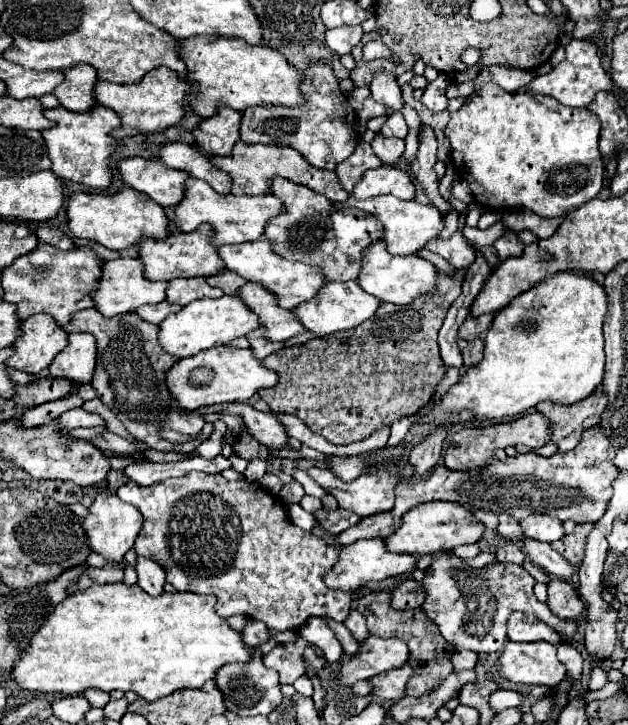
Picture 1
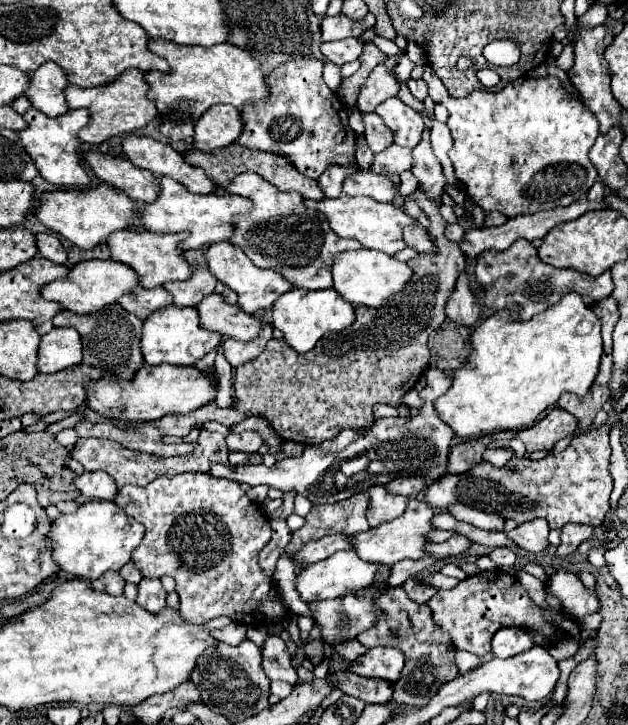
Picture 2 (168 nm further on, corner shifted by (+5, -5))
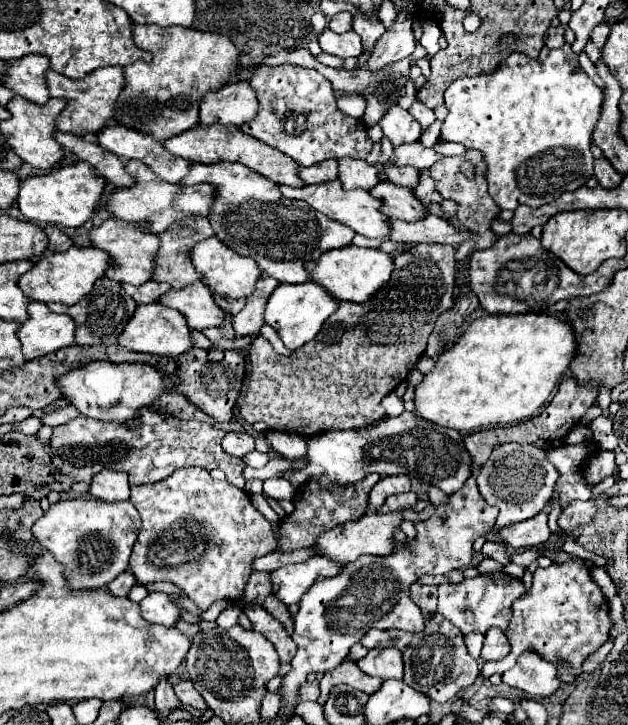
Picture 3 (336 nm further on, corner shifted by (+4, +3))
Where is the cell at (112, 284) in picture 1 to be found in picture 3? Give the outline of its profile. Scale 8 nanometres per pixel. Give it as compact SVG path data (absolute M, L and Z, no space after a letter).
M72 246L66 252L46 252L34 266L18 278L20 290L38 302L62 302L62 304L76 304L80 302L94 286L94 282L108 270L110 256L98 248L80 248Z

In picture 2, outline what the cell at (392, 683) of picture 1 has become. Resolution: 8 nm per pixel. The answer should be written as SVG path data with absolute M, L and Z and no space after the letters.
M339 670L331 676L331 680L345 694L363 700L365 704L385 704L391 700L391 694L393 694L393 684L379 678L363 678L363 676L345 674L343 670Z

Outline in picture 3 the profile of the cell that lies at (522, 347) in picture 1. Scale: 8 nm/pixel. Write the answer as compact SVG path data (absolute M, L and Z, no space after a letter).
M536 312L514 316L480 316L450 348L438 356L434 368L426 372L422 382L414 388L414 414L426 422L454 428L460 434L530 420L536 416L536 410L548 402L548 396L556 388L558 380L566 374L570 362L574 360L574 346L576 342L570 324L554 316Z

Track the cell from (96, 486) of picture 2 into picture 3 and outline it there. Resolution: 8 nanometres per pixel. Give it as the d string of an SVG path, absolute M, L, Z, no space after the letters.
M102 470L90 484L90 494L104 502L122 502L130 498L130 482L126 472Z

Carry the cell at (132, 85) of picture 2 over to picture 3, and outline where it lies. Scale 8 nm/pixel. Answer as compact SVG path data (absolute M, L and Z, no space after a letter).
M122 66L120 68L100 68L90 74L86 74L82 80L70 80L62 74L54 74L54 70L46 70L46 84L50 90L50 96L60 96L66 98L66 108L60 112L56 118L56 130L76 134L76 136L86 136L86 134L96 134L104 126L112 122L114 116L114 102L118 94L122 92L124 86L124 74Z

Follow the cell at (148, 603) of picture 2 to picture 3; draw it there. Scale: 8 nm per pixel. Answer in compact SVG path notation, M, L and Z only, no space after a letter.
M150 592L142 602L140 602L142 618L152 624L160 624L166 628L176 626L180 620L180 610L172 604L170 596L164 592Z

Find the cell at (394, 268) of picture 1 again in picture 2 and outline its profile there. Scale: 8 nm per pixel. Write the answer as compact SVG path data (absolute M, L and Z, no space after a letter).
M353 250L337 256L337 262L333 262L333 288L349 300L353 306L367 306L367 308L383 308L391 302L393 296L397 296L413 278L413 270L405 264L395 260L393 256L377 250Z

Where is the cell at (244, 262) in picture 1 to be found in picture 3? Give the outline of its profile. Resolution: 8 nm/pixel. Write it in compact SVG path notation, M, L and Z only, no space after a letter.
M216 236L198 242L190 252L190 260L192 260L196 272L202 274L202 282L210 288L210 292L220 294L224 298L250 296L254 292L258 276L262 276L262 272L258 270L258 266L254 266L254 262L250 262L250 258L242 258L240 254L234 254L234 250L224 246Z

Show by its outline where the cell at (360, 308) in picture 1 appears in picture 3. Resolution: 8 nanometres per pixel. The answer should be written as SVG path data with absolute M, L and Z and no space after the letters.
M314 282L280 284L272 292L272 298L266 304L264 322L270 324L276 330L276 334L280 336L280 340L284 342L286 348L298 350L300 346L304 346L306 342L310 342L318 334L318 330L322 328L322 322L330 314L334 314L334 308L338 308L338 302L334 302L334 298L330 298L330 294L326 294Z

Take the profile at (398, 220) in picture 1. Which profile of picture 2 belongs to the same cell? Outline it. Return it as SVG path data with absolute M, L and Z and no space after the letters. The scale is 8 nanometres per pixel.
M341 194L339 198L325 198L321 202L313 202L307 200L309 206L313 206L315 210L321 210L327 218L329 224L333 226L333 230L337 230L337 234L345 236L345 238L355 238L363 244L363 248L371 248L371 250L381 250L385 254L397 254L399 250L403 250L407 244L403 242L403 228L417 224L415 218L411 218L403 208L397 208L395 204L385 204L385 202L377 202L369 196L347 196Z

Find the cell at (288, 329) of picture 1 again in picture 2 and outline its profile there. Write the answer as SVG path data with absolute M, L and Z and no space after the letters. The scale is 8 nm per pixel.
M211 294L197 304L201 314L201 324L207 330L217 330L225 338L237 338L243 342L251 342L263 328L263 322L241 310L241 306L227 304L221 294Z

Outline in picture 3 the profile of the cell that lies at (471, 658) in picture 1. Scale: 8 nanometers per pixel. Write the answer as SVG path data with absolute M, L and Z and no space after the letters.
M470 632L470 634L464 636L464 642L466 642L470 654L472 654L474 658L480 658L480 650L482 650L482 642L484 642L484 634L480 634L480 632Z

